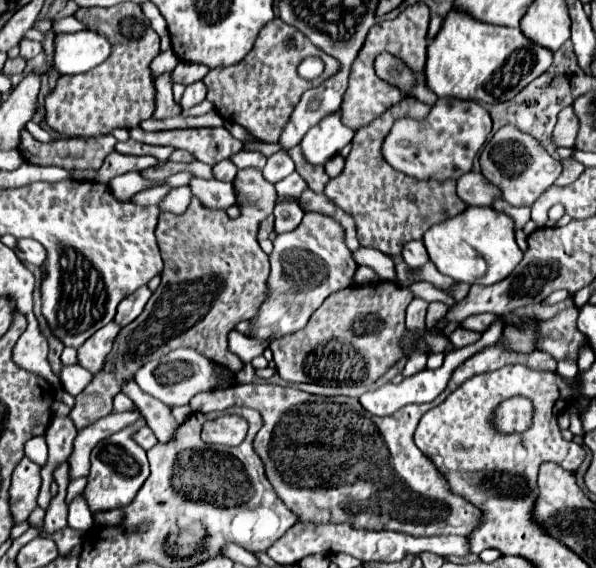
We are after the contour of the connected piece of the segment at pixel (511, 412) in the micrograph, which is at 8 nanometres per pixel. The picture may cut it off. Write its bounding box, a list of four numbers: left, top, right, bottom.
[496,396,532,432]

